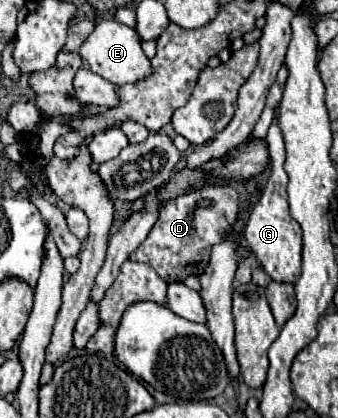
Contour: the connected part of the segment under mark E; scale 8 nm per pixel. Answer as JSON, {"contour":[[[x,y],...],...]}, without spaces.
{"contour":[[[102,19],[96,23],[94,31],[86,37],[86,41],[80,47],[80,55],[84,63],[90,67],[92,73],[116,83],[116,85],[126,85],[126,83],[136,83],[152,73],[150,61],[144,55],[138,35],[132,27],[126,27],[114,19]]]}

